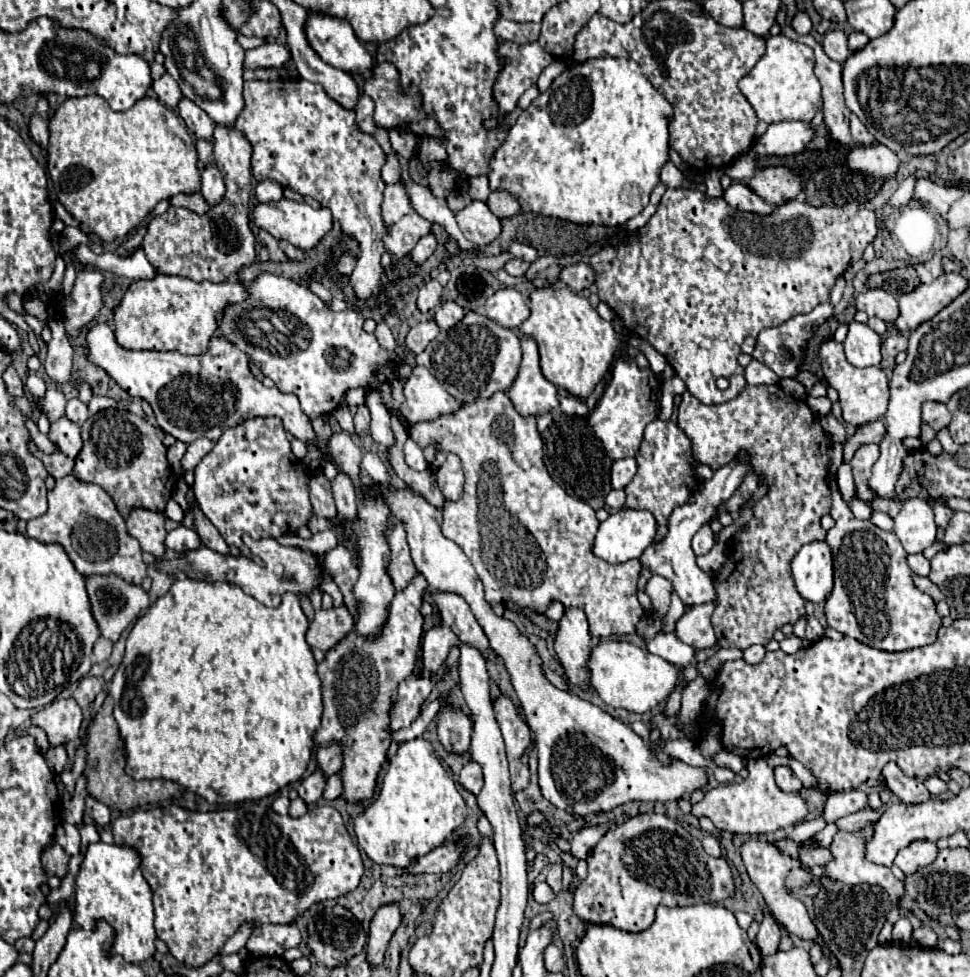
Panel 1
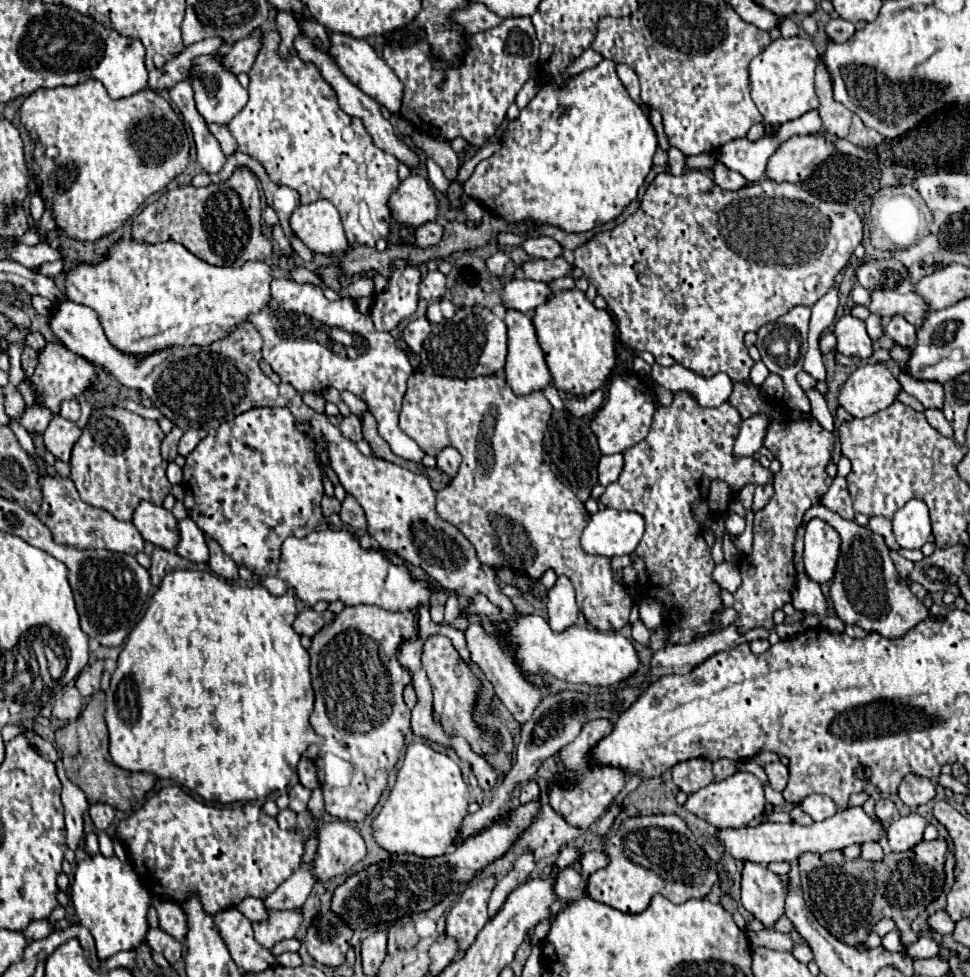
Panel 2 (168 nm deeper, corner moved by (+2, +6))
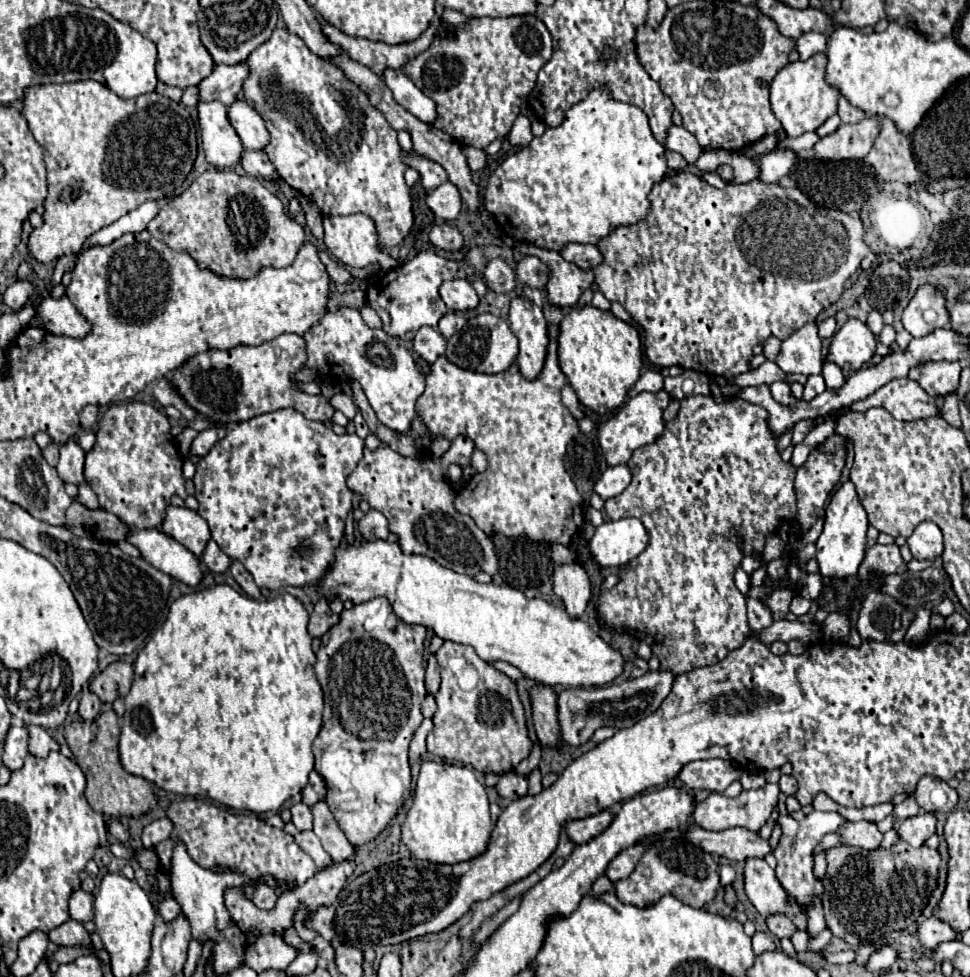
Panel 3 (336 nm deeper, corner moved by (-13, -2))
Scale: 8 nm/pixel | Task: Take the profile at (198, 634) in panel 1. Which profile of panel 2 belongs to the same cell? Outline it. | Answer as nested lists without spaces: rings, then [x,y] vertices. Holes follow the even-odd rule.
[[[175,570],[165,576],[159,590],[153,594],[143,618],[137,626],[129,632],[127,642],[119,654],[117,670],[111,676],[111,688],[107,690],[107,704],[105,704],[105,720],[109,726],[111,738],[111,758],[113,762],[129,772],[149,772],[157,778],[169,778],[179,786],[197,792],[207,802],[231,804],[241,800],[265,800],[275,790],[285,790],[291,776],[295,774],[297,762],[301,754],[317,742],[317,734],[309,724],[309,716],[313,712],[313,686],[309,674],[309,652],[301,646],[299,634],[293,630],[293,622],[297,618],[295,608],[295,592],[287,590],[283,596],[271,594],[253,594],[253,588],[239,586],[237,582],[225,580],[211,572],[199,570]]]

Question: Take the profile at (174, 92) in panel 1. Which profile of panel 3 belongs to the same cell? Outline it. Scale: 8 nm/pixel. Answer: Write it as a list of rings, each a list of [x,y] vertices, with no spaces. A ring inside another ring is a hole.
[[[200,102],[198,118],[206,160],[216,168],[238,164],[242,144],[232,124],[228,124],[228,108],[220,102]]]

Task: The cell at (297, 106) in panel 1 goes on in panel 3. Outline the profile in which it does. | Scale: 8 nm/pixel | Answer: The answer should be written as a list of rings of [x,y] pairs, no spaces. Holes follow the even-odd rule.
[[[276,28],[272,36],[256,48],[248,60],[252,76],[244,80],[242,94],[246,102],[264,118],[270,132],[266,154],[276,166],[280,178],[310,198],[326,216],[350,215],[362,212],[376,222],[382,246],[398,246],[414,226],[412,190],[404,182],[406,164],[398,146],[398,132],[386,122],[378,108],[368,104],[368,96],[352,84],[332,60],[316,56],[300,36],[290,34],[288,28]]]

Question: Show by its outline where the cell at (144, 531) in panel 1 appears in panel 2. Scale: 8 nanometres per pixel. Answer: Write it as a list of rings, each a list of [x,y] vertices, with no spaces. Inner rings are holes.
[[[141,502],[133,514],[133,524],[143,536],[143,540],[163,548],[175,550],[177,546],[177,520],[163,506],[155,506],[151,502]]]

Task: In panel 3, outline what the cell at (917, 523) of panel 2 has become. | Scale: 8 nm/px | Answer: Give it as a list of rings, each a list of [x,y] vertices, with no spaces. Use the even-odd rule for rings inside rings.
[[[922,522],[908,538],[908,546],[916,560],[936,560],[942,554],[942,532],[934,522]]]

